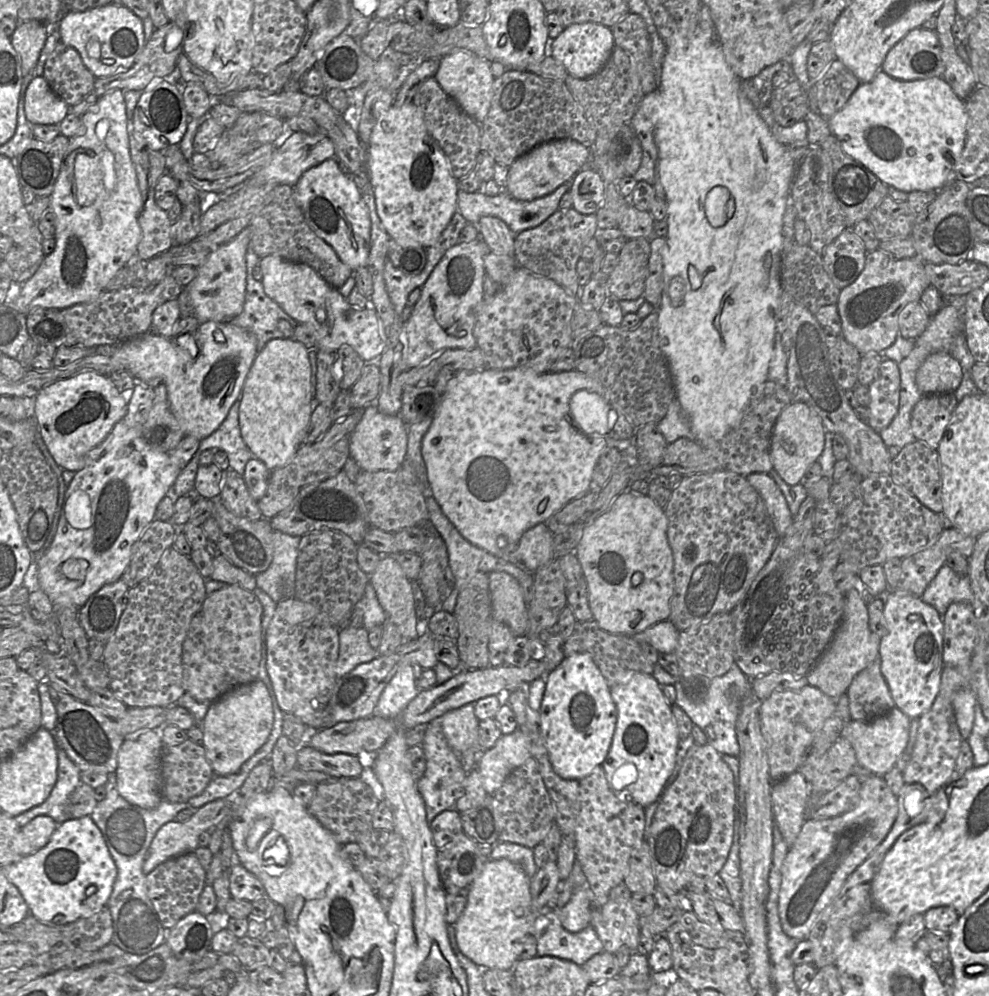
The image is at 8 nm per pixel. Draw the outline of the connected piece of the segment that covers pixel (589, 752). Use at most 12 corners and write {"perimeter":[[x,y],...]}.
{"perimeter":[[588,653],[544,679],[540,729],[561,778],[603,765],[618,716]]}

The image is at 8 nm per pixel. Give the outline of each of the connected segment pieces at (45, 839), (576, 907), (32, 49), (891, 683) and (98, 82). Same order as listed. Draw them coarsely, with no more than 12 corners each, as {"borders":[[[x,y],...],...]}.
{"borders":[[[37,816],[20,831],[20,855],[43,848],[57,824]],[[575,888],[559,909],[562,926],[577,933],[591,921],[592,892]],[[18,23],[10,41],[21,58],[23,77],[34,71],[48,28]],[[887,590],[881,672],[895,707],[919,718],[940,690],[943,620]],[[154,29],[128,70],[96,78],[100,97],[114,89],[143,91],[175,70],[183,29]]]}

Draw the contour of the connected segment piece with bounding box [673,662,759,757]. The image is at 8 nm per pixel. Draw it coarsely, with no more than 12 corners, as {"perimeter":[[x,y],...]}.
{"perimeter":[[734,662],[690,700],[676,681],[675,704],[719,754],[738,757],[735,724],[759,700]]}

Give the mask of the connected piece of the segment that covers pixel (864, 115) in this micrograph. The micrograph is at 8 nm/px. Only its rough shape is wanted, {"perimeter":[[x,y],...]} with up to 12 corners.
{"perimeter":[[879,70],[828,119],[887,186],[939,191],[968,114],[942,77]]}

